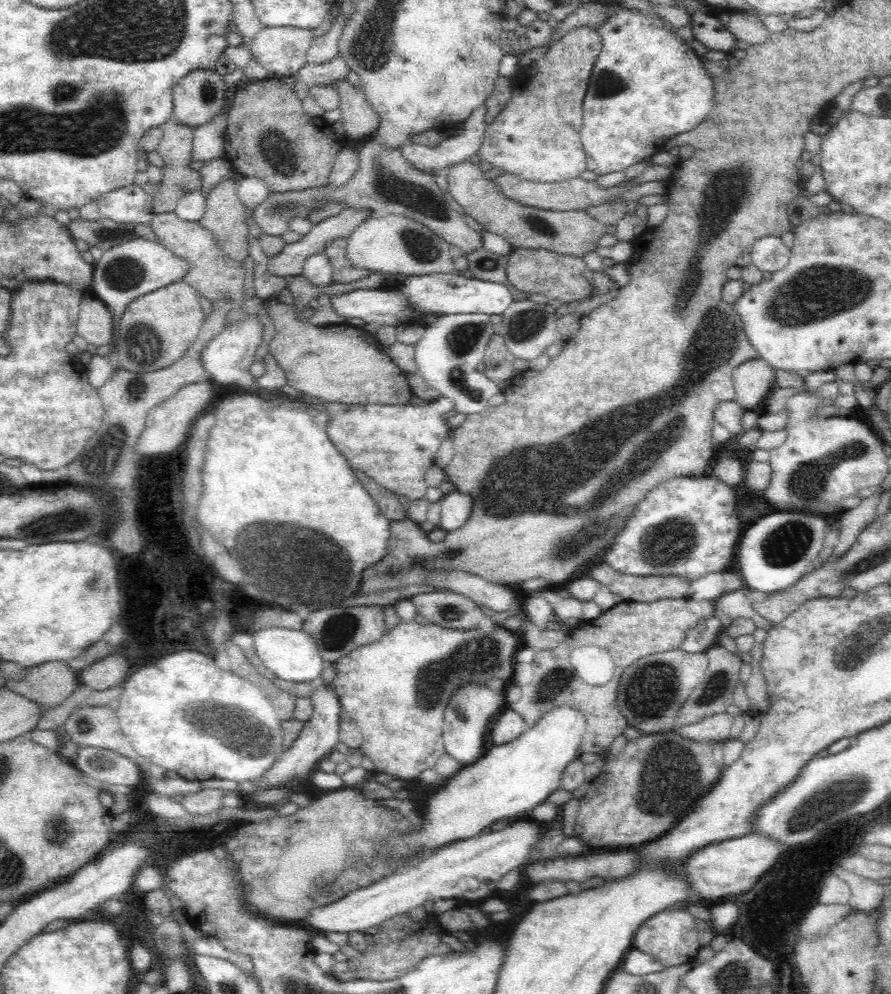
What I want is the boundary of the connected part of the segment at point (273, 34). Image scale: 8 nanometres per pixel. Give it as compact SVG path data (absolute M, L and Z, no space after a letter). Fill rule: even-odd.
M294 26L264 27L251 40L251 56L268 74L288 77L307 63L307 50L315 38L312 30Z

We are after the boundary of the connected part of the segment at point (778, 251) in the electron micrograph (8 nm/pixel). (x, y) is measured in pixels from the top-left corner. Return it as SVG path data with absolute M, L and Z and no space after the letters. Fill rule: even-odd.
M764 236L754 242L750 252L751 262L762 272L776 272L790 260L791 250L780 237Z

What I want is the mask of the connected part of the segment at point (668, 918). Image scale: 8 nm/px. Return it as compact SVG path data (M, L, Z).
M681 908L662 910L654 914L654 917L648 918L646 922L642 922L632 945L635 949L650 954L651 958L659 960L664 966L690 964L702 949L698 928L697 919L687 910Z

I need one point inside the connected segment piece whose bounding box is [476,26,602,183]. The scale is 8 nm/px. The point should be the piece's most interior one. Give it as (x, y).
(537, 136)

